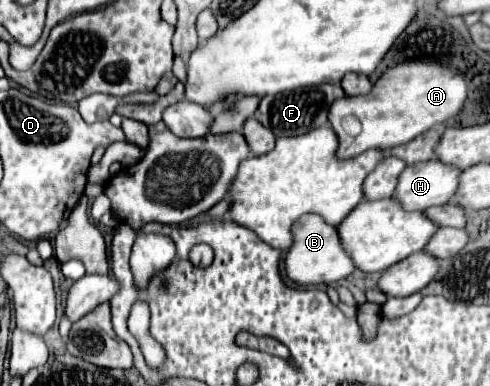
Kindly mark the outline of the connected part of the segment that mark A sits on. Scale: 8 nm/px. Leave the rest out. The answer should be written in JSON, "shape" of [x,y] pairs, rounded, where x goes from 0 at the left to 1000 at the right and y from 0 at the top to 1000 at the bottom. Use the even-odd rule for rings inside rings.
{"shape":[[[835,158],[806,168],[790,179],[761,215],[757,241],[680,262],[671,282],[671,319],[692,360],[688,407],[712,412],[749,386],[794,391],[810,376],[822,376],[847,360],[855,345],[867,345],[871,334],[908,319],[916,303],[937,293],[949,251],[953,251],[953,215],[933,189],[933,179],[863,158],[843,158],[843,163]],[[712,298],[737,319],[733,350],[712,350],[700,334],[700,308]]]}

